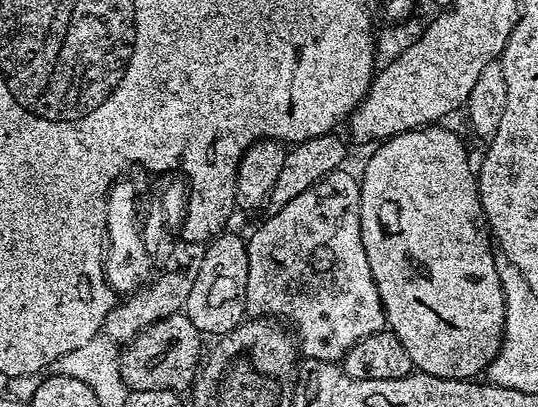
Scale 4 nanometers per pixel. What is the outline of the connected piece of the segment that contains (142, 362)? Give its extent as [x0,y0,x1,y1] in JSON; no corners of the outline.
[121,312,204,391]

